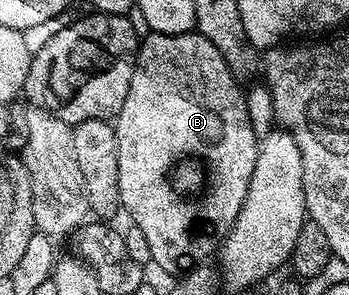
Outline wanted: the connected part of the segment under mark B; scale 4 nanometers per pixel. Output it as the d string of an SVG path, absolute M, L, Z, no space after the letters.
M192 30L181 34L161 34L148 31L139 42L139 53L135 59L133 82L129 82L129 94L125 94L125 103L119 113L113 118L115 133L117 134L117 186L119 187L119 202L122 211L131 215L130 223L145 234L149 242L151 264L159 267L163 272L182 274L189 268L196 268L199 264L210 261L216 255L221 243L220 238L226 236L227 229L233 226L241 206L245 202L245 194L249 194L249 178L253 178L253 166L257 166L260 137L253 130L249 122L249 110L244 89L239 89L240 81L235 73L229 70L225 58L209 42L209 38L199 35Z

